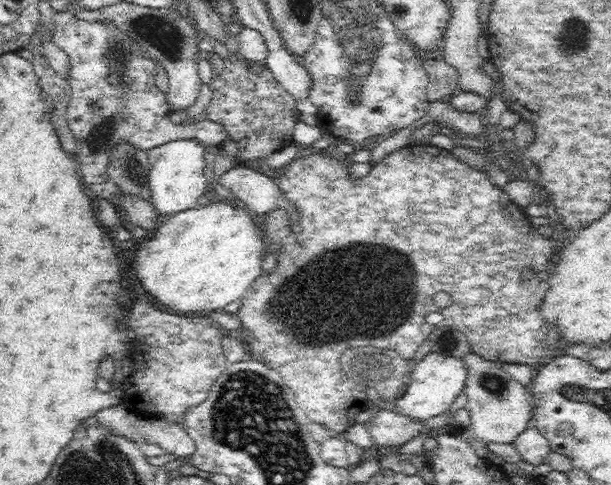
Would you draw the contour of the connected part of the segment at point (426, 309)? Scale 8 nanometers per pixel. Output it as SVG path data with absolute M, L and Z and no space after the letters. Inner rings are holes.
M413 142L385 155L379 164L372 165L370 172L361 180L352 180L350 171L351 163L348 161L341 162L341 160L323 155L319 151L289 163L289 168L285 170L283 176L279 176L277 182L284 196L295 206L299 222L288 219L285 210L281 208L277 212L272 212L261 218L268 252L274 253L277 266L271 273L263 272L249 286L248 291L240 299L241 309L235 314L240 320L240 326L248 335L246 347L249 356L262 360L269 368L279 372L283 383L293 391L300 407L308 414L310 422L322 424L332 431L332 434L344 437L345 430L356 424L357 413L355 412L367 402L364 391L366 387L349 379L341 368L340 359L344 351L348 348L361 346L387 348L398 352L405 360L413 363L415 352L435 328L425 321L425 318L434 312L445 314L444 322L447 322L450 327L455 326L457 330L461 330L466 336L472 352L485 360L501 363L518 362L519 364L543 362L547 355L545 339L550 325L541 317L541 304L543 304L545 292L549 290L550 278L549 273L547 273L547 265L557 244L553 238L544 238L541 234L537 234L537 228L529 223L529 216L526 214L525 208L512 202L504 188L493 184L486 172L479 172L479 170L463 164L453 156L450 150L439 148L431 142ZM383 250L387 254L397 252L403 258L383 258ZM525 268L533 272L533 278L523 280ZM439 292L447 292L451 296L451 304L447 308L437 306L435 294L439 294Z

